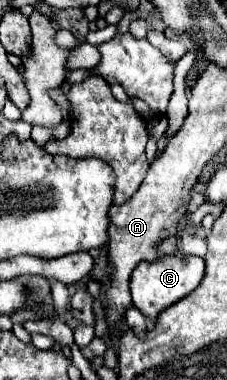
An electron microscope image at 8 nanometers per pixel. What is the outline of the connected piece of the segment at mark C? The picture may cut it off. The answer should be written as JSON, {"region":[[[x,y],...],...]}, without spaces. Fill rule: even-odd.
{"region":[[[173,253],[173,255],[163,255],[153,263],[139,263],[133,273],[131,273],[131,299],[133,305],[151,321],[157,319],[157,315],[189,295],[203,279],[205,271],[205,261],[201,257],[185,255],[185,253]]]}

